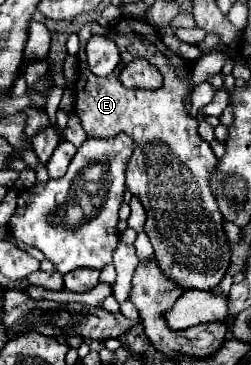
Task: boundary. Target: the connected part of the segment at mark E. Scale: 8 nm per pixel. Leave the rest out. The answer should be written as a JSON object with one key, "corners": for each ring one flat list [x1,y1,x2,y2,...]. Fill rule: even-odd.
{"corners":[[122,19,116,29,108,31,120,51,120,63,116,71,106,77,90,75,86,71,86,55,82,53,78,57,84,75,80,75,76,83,76,113,88,137,114,137,118,133,132,137,136,145,126,171,126,187,146,209,148,219,144,223,144,233,154,247,154,261,160,271,184,291,212,291,226,275,232,255,224,233,224,217,210,189,210,177,218,173,220,161,198,135,198,119,184,111,190,69,166,49,162,39,156,35,148,39,140,35,138,29,140,25,136,19],[152,49,174,59,174,65,164,73,164,85,156,91,126,89,118,81,120,69,134,57,140,57,142,51]]}

